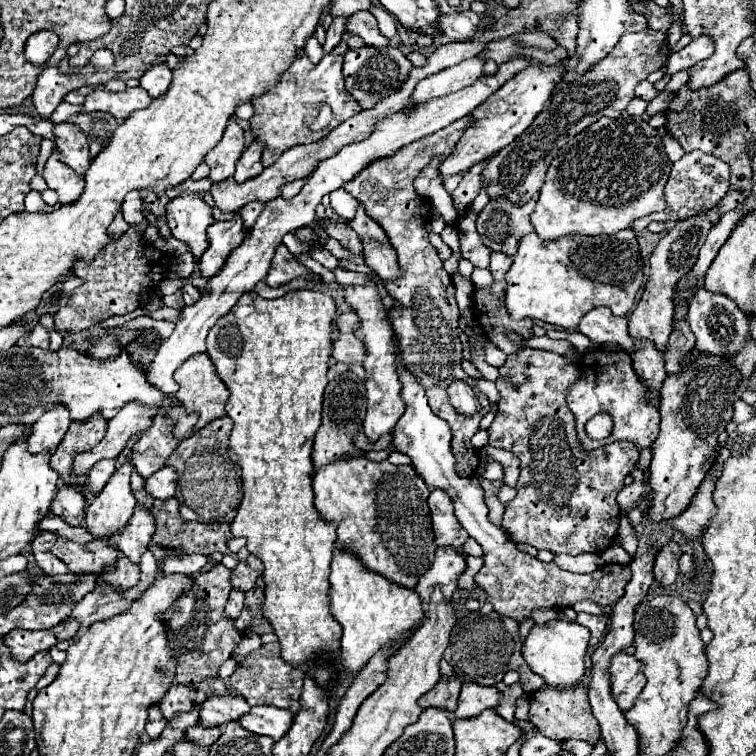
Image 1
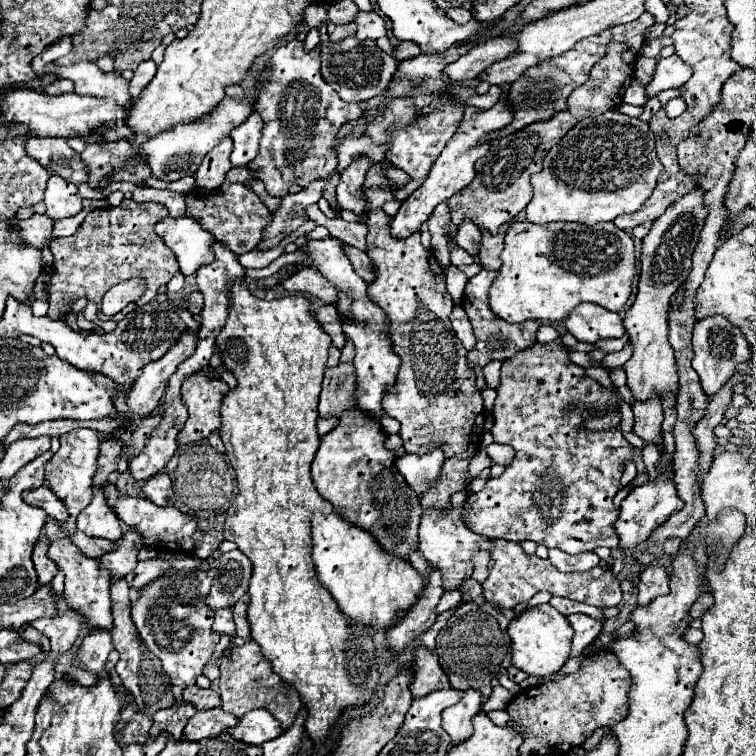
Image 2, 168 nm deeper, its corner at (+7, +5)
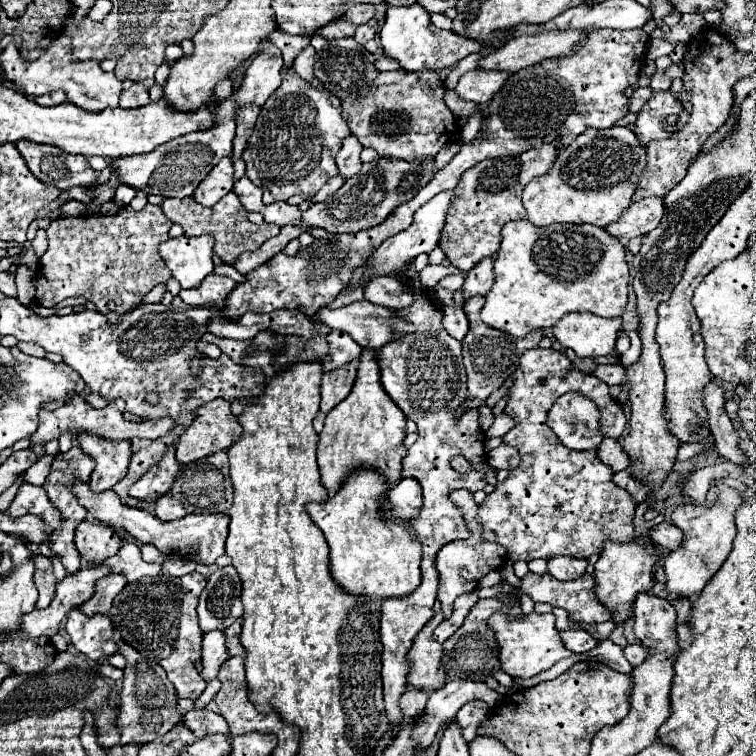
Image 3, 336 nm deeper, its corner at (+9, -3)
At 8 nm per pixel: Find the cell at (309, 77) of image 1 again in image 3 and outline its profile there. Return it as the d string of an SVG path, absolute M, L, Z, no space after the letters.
M294 67L282 69L282 85L268 97L254 133L242 153L246 177L263 189L263 203L286 201L292 195L314 197L320 187L338 175L336 153L350 127L340 113L340 99L334 99L318 79L302 81Z

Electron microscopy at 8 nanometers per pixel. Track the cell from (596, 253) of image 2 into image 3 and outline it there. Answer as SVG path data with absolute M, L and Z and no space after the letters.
M520 219L520 221L512 221L508 223L504 229L502 229L502 245L500 245L500 251L498 251L498 257L496 257L496 263L494 263L494 285L492 289L488 291L486 295L486 303L480 311L480 317L486 325L494 327L494 329L500 329L500 331L506 331L514 337L524 337L526 333L530 333L532 329L546 329L546 327L554 327L556 321L560 317L564 317L566 313L572 313L572 311L580 311L580 313L594 313L594 315L600 315L600 317L622 317L624 313L624 307L626 307L626 299L628 299L628 263L626 263L626 251L622 247L622 243L612 237L610 233L606 233L606 229L602 227L594 227L594 225L568 225L568 223L554 223L554 225L548 225L548 227L534 227L528 219Z

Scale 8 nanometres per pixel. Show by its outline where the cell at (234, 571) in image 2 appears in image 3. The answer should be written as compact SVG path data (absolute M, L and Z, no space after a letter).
M232 565L218 567L200 595L198 619L204 633L226 629L234 619L242 617L242 581Z

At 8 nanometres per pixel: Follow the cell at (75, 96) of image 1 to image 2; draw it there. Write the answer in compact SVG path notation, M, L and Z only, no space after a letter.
M56 79L54 83L50 83L44 89L44 93L48 93L48 95L64 95L64 93L72 93L72 91L74 91L74 85L68 79Z

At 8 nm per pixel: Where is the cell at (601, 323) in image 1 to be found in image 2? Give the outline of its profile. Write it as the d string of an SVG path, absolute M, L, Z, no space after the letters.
M580 303L578 307L574 307L570 315L564 319L564 327L578 341L586 343L596 343L600 339L624 335L620 315L594 303Z

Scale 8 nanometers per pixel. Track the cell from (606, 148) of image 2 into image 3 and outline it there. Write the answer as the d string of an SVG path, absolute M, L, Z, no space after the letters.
M610 127L610 129L588 129L580 137L574 139L572 145L562 149L556 157L552 169L532 179L522 193L522 203L526 207L526 217L530 223L538 227L546 227L552 223L590 223L596 227L606 227L618 221L620 213L628 209L634 197L634 189L646 169L646 149L638 141L638 135L628 127Z

